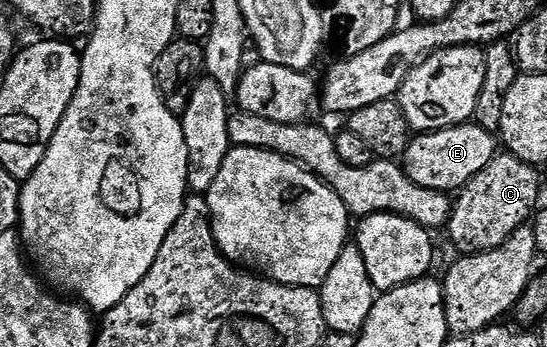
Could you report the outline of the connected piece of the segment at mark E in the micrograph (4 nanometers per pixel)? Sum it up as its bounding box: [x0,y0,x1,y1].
[403,121,498,193]

